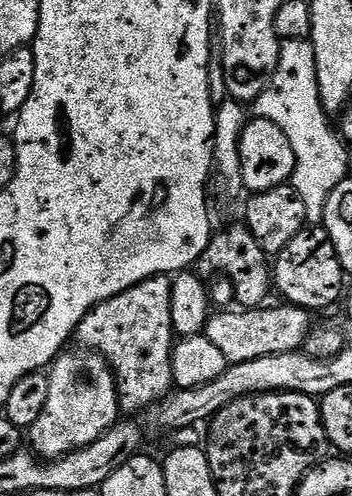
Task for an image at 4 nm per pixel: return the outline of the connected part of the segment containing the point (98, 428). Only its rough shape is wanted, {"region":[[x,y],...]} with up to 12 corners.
{"region":[[72,349],[49,366],[28,430],[42,459],[96,443],[120,420],[109,363]]}

